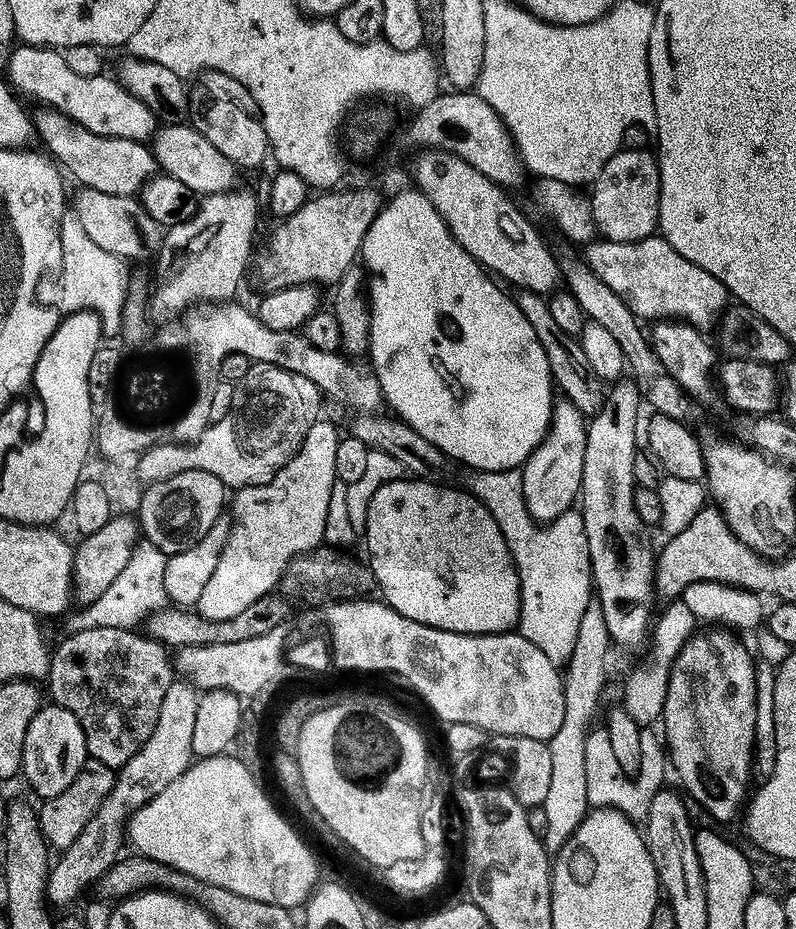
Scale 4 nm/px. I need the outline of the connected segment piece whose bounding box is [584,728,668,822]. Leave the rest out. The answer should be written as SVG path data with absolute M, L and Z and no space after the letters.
M594 728L589 731L585 749L585 779L586 796L591 807L615 808L634 822L643 821L649 812L650 802L655 794L663 789L664 770L667 771L668 762L663 749L658 751L656 762L652 760L652 769L642 770L635 778L627 776L627 773L618 765L614 750L611 749L610 736L602 728Z

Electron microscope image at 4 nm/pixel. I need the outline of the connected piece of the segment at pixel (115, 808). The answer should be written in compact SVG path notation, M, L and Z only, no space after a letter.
M184 678L173 679L170 690L166 690L166 698L162 698L162 710L158 714L158 726L154 726L154 734L150 734L147 742L116 772L116 781L110 794L98 806L94 818L86 822L86 830L68 848L59 853L60 861L51 865L48 874L48 885L44 891L47 903L53 909L64 908L72 904L88 887L95 885L121 859L120 847L126 844L126 825L140 807L150 802L174 778L188 769L193 763L194 722L198 718L198 702L200 696L197 689Z

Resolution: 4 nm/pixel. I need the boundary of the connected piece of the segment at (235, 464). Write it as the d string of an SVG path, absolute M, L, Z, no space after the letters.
M252 362L246 376L234 384L232 390L232 407L228 409L225 416L219 417L215 422L209 424L208 429L194 441L193 444L177 444L175 442L157 442L151 448L145 448L139 453L136 463L136 473L145 485L154 482L162 482L166 478L174 478L174 474L182 474L186 470L206 470L206 474L214 474L224 483L225 489L239 490L248 487L249 484L264 484L275 476L278 470L282 470L289 462L298 454L298 450L302 446L302 442L306 442L306 434L310 434L310 426L314 426L317 420L321 419L320 400L322 401L322 393L318 386L314 386L314 382L310 382L310 378L302 378L302 374L294 374L290 370L282 370L278 366L267 362Z

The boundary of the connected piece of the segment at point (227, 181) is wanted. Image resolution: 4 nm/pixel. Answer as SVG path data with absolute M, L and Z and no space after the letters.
M168 122L151 137L150 149L153 158L159 164L159 171L163 175L178 178L178 182L190 186L190 190L194 190L200 198L219 192L233 191L237 187L236 164L230 162L226 154L221 154L210 142L210 138L202 135L199 127L192 125L191 128L190 125L191 123L188 122L182 124Z

